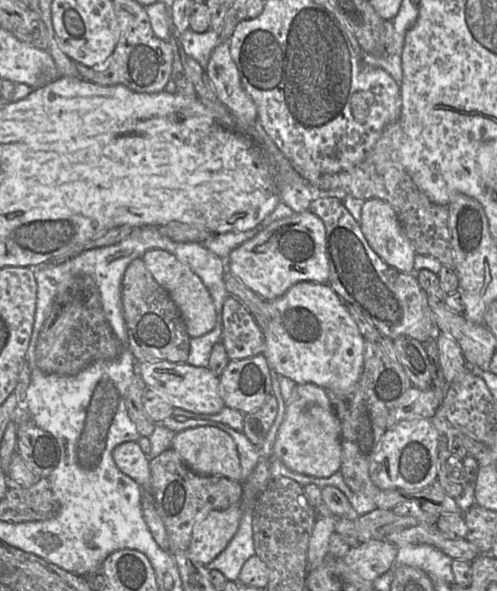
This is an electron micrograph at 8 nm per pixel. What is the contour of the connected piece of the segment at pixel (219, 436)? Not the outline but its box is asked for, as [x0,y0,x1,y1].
[172,426,243,482]

